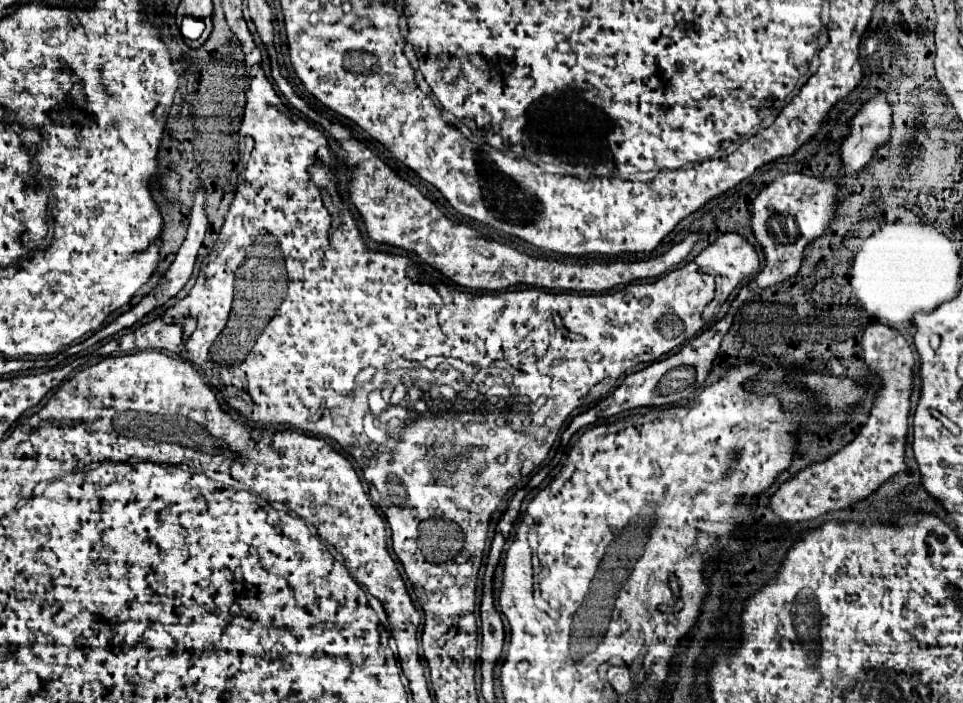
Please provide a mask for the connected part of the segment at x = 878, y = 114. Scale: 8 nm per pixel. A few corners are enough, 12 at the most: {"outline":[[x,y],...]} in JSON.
{"outline":[[884,92],[848,120],[842,176],[864,170],[888,144],[892,108]]}

